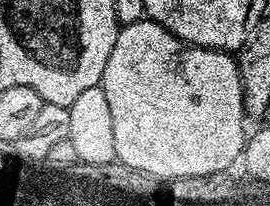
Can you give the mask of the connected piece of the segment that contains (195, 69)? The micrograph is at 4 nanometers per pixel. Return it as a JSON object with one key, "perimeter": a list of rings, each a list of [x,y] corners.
{"perimeter":[[[144,19],[120,28],[101,84],[113,115],[116,158],[132,165],[136,174],[149,172],[170,181],[175,176],[225,172],[240,160],[245,140],[243,88],[239,62],[230,52],[187,45],[156,21]]]}

